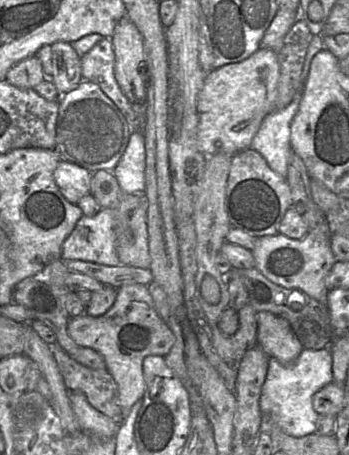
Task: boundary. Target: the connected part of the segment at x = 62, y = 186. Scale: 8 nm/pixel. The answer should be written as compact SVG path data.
M61 160L54 171L55 182L61 194L72 204L91 193L91 173L86 168Z

